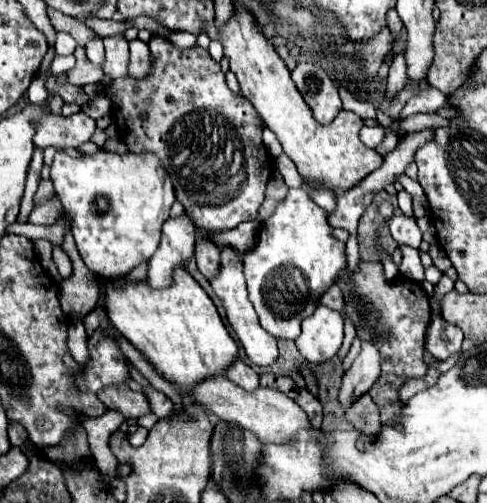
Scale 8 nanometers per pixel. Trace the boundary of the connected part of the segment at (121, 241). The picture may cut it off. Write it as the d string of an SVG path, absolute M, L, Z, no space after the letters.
M57 150L51 164L51 180L55 182L55 192L61 198L63 210L73 218L71 232L77 242L79 254L93 274L99 274L101 278L109 278L113 274L125 276L137 264L149 260L151 254L157 250L161 226L169 218L175 192L169 174L163 170L163 164L153 154L117 154L99 150L95 154L71 158L63 150Z

